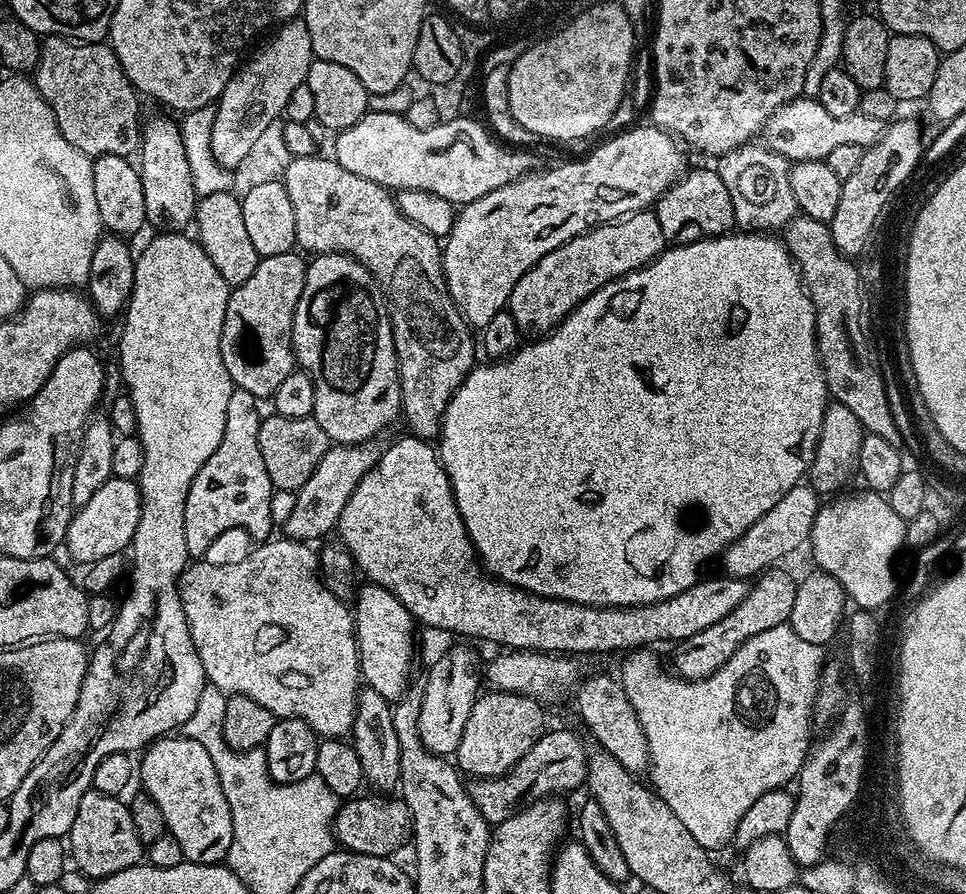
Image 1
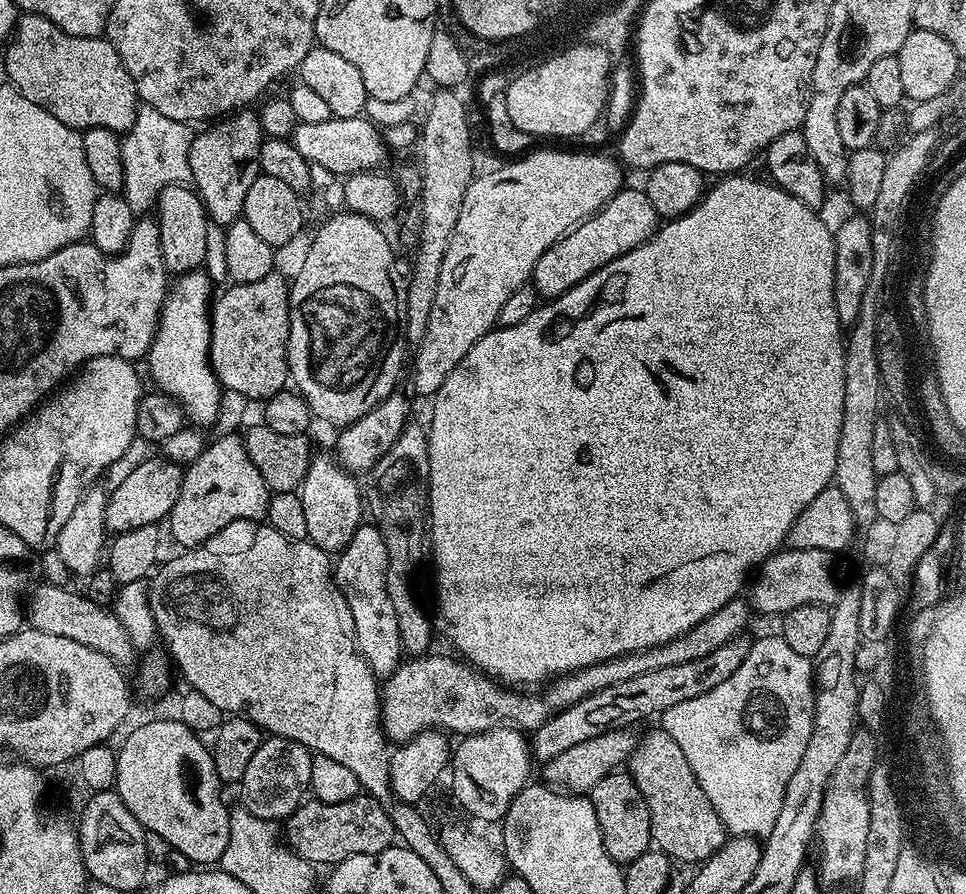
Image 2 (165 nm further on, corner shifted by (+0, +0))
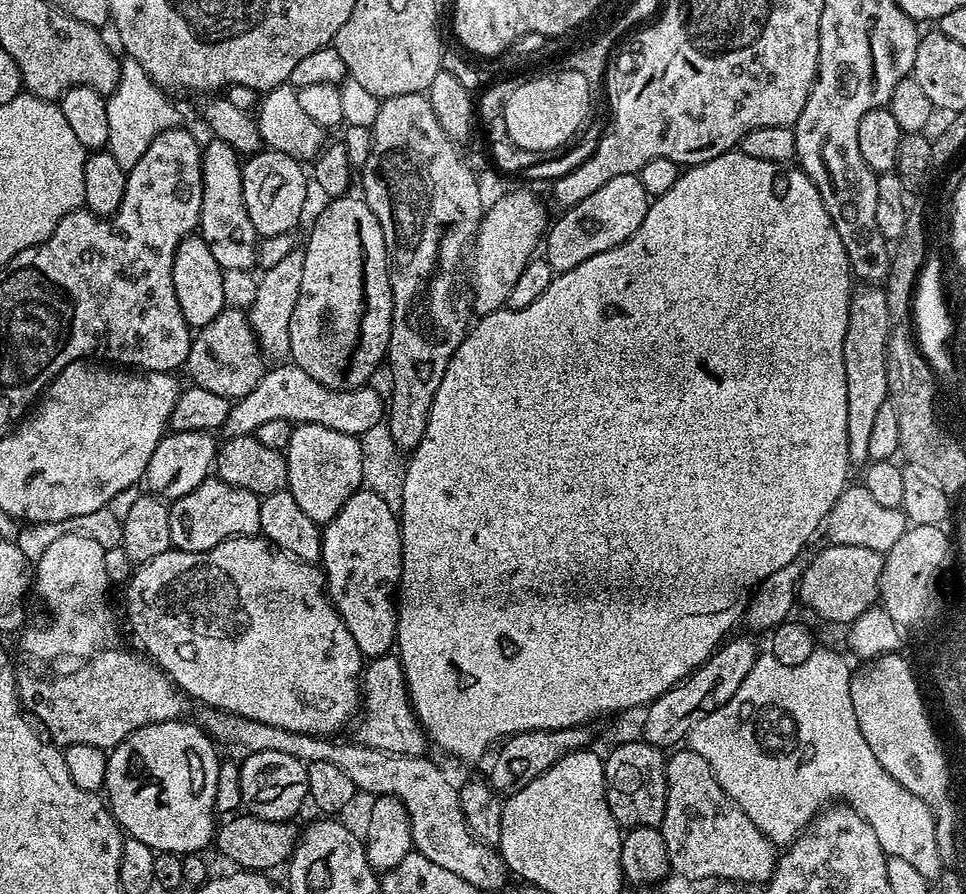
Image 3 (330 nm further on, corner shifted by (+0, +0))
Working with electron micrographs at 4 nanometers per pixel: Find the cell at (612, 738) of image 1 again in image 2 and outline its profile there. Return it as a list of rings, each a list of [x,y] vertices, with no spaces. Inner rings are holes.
[[[656,726],[653,732],[639,737],[626,771],[634,778],[646,806],[650,810],[652,844],[681,865],[699,866],[719,852],[726,839],[724,823],[710,806],[710,798],[698,786],[686,754],[682,754],[678,742],[663,727]],[[684,863],[684,864],[683,864]]]

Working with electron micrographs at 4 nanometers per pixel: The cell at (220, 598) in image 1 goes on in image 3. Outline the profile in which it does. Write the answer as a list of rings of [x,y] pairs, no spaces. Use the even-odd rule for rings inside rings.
[[[263,535],[234,536],[222,541],[205,552],[177,552],[169,550],[158,554],[150,562],[139,565],[133,571],[132,579],[126,585],[128,593],[124,596],[124,608],[128,611],[128,624],[134,635],[140,639],[143,651],[164,671],[169,680],[185,697],[193,696],[201,700],[201,705],[209,708],[221,708],[238,714],[242,718],[254,718],[254,722],[266,722],[266,726],[281,727],[300,735],[327,737],[335,735],[360,706],[360,679],[364,669],[364,657],[358,650],[358,644],[346,629],[335,605],[326,591],[324,573],[316,564],[298,559],[294,554],[271,544]]]

